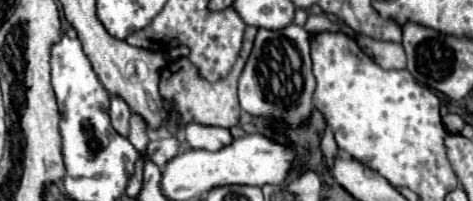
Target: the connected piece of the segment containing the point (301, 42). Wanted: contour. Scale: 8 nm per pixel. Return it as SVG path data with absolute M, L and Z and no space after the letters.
M290 25L282 31L258 29L252 53L238 81L240 107L256 117L274 117L286 127L298 129L312 115L312 95L316 79L310 61L310 33L304 27Z

